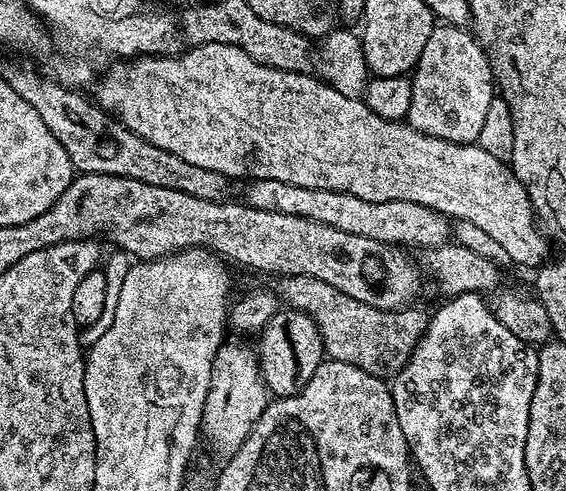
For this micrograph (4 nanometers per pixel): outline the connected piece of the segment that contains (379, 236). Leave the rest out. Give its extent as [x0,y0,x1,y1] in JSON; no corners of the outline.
[244,179,452,249]

